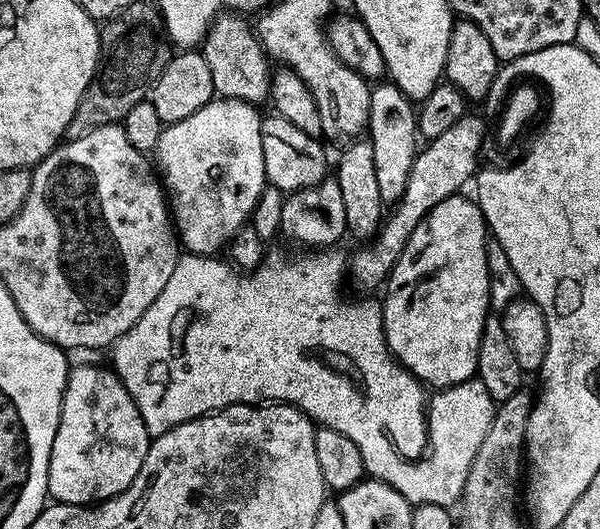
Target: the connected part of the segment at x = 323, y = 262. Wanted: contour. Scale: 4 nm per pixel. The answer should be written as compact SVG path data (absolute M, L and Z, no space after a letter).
M300 250L297 256L269 255L255 272L247 274L237 270L231 263L223 264L222 261L216 260L220 258L215 255L181 255L180 261L174 266L174 274L170 274L166 287L162 289L162 294L158 294L158 298L148 307L146 314L142 314L142 318L138 318L138 322L134 322L134 326L130 326L130 330L126 330L126 334L122 334L116 339L115 344L111 345L111 367L126 386L130 398L134 398L142 414L142 422L146 422L149 437L155 438L166 434L166 430L182 422L190 422L194 418L206 416L209 412L217 412L219 408L231 404L261 402L293 404L317 425L330 430L339 430L340 433L346 434L346 438L353 440L364 459L365 473L371 479L386 482L391 488L398 490L398 494L402 494L402 498L406 498L413 506L433 503L434 506L451 509L464 492L466 478L474 462L474 454L478 454L478 446L482 446L482 438L486 438L486 430L490 430L494 402L479 378L456 384L452 388L429 388L407 368L403 368L400 361L388 349L384 337L383 307L377 301L375 304L372 298L347 300L340 293L340 287L346 284L346 256L336 251L340 250Z

